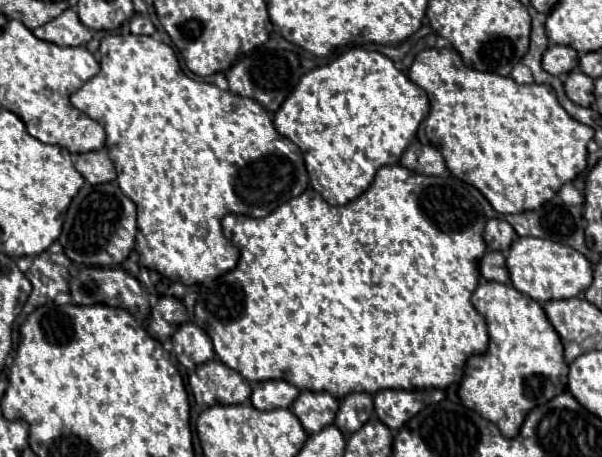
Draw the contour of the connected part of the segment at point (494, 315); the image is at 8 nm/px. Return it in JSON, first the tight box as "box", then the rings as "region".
{"box":[458,282,568,438],"region":[[[484,282],[474,290],[472,304],[486,318],[490,346],[482,356],[472,356],[468,360],[458,394],[460,394],[460,400],[466,408],[470,408],[470,410],[482,414],[482,418],[494,422],[500,428],[502,436],[514,438],[518,434],[526,414],[532,408],[550,402],[554,396],[558,396],[566,390],[568,364],[564,360],[564,346],[562,346],[558,332],[554,330],[554,326],[546,318],[546,312],[542,310],[542,306],[536,300],[532,300],[530,296],[518,292],[512,284]]]}

